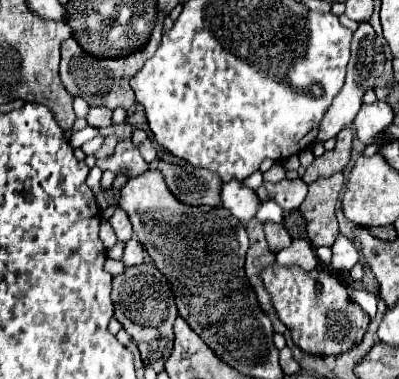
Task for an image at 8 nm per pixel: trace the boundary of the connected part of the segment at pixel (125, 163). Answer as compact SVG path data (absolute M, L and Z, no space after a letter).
M119 141L115 147L115 153L109 159L97 159L97 165L105 171L113 171L113 173L125 173L127 177L135 177L141 175L143 171L149 169L149 163L143 161L143 157L139 155L139 149L129 141Z

